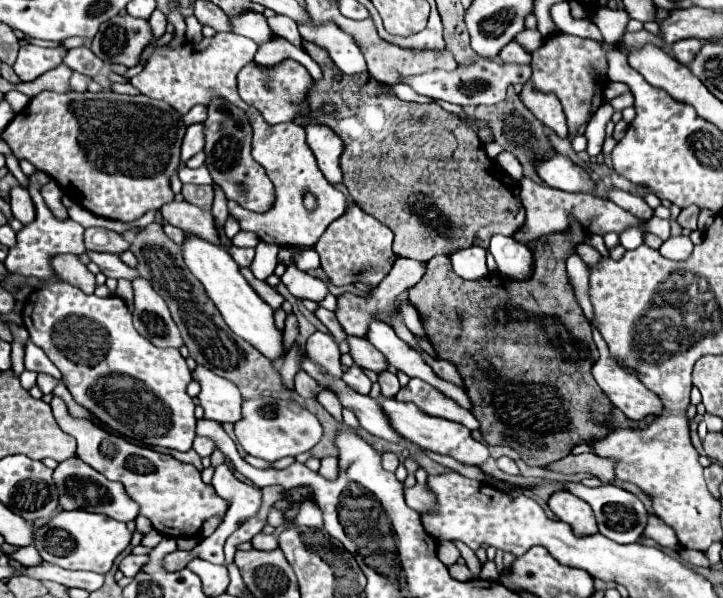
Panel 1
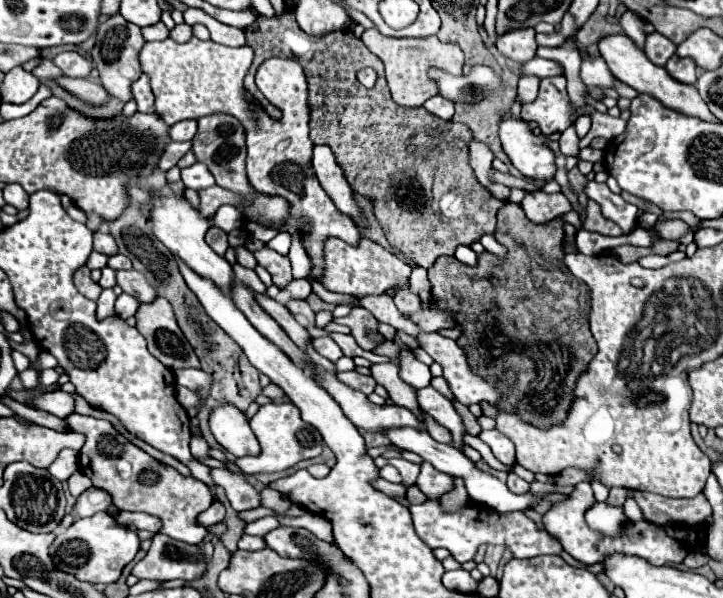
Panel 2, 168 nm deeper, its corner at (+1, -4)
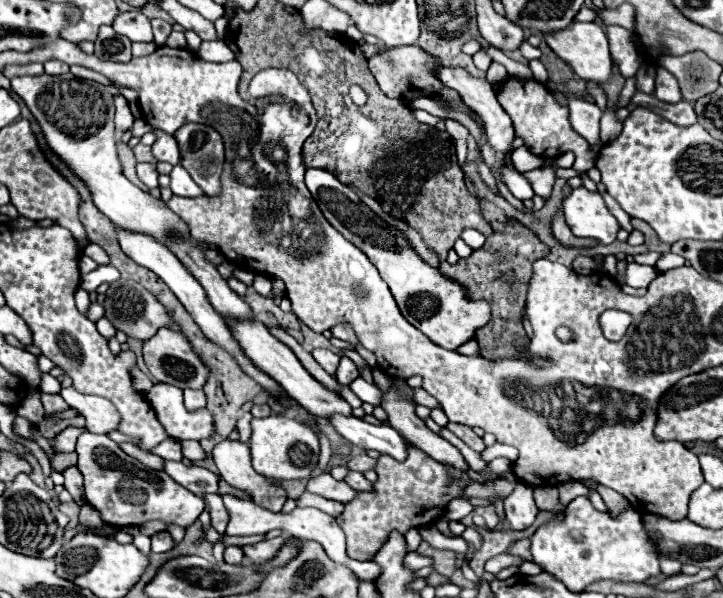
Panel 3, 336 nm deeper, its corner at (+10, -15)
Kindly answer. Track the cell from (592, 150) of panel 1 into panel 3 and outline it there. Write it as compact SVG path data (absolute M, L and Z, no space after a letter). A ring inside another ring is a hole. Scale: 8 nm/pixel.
M584 186L574 188L564 200L564 214L572 234L578 238L594 238L600 244L612 244L620 230L620 224L608 212L604 198Z

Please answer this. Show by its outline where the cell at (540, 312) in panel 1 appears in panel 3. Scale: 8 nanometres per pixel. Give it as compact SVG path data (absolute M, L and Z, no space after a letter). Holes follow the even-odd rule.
M514 220L492 222L492 230L494 234L486 240L486 244L480 250L474 250L470 258L458 260L458 264L454 266L442 262L440 270L450 278L460 280L460 284L468 288L468 294L472 298L484 298L492 306L492 320L488 322L488 326L476 332L480 354L490 360L516 358L522 352L520 342L528 342L520 312L526 306L528 282L532 278L532 262L544 258L548 254L548 248L528 228Z

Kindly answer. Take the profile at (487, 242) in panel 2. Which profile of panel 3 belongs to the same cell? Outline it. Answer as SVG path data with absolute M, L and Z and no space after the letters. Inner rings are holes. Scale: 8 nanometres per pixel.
M464 228L464 232L462 232L462 240L464 240L472 250L478 250L478 248L482 248L482 244L484 244L486 238L484 238L480 232L472 230L472 228Z

